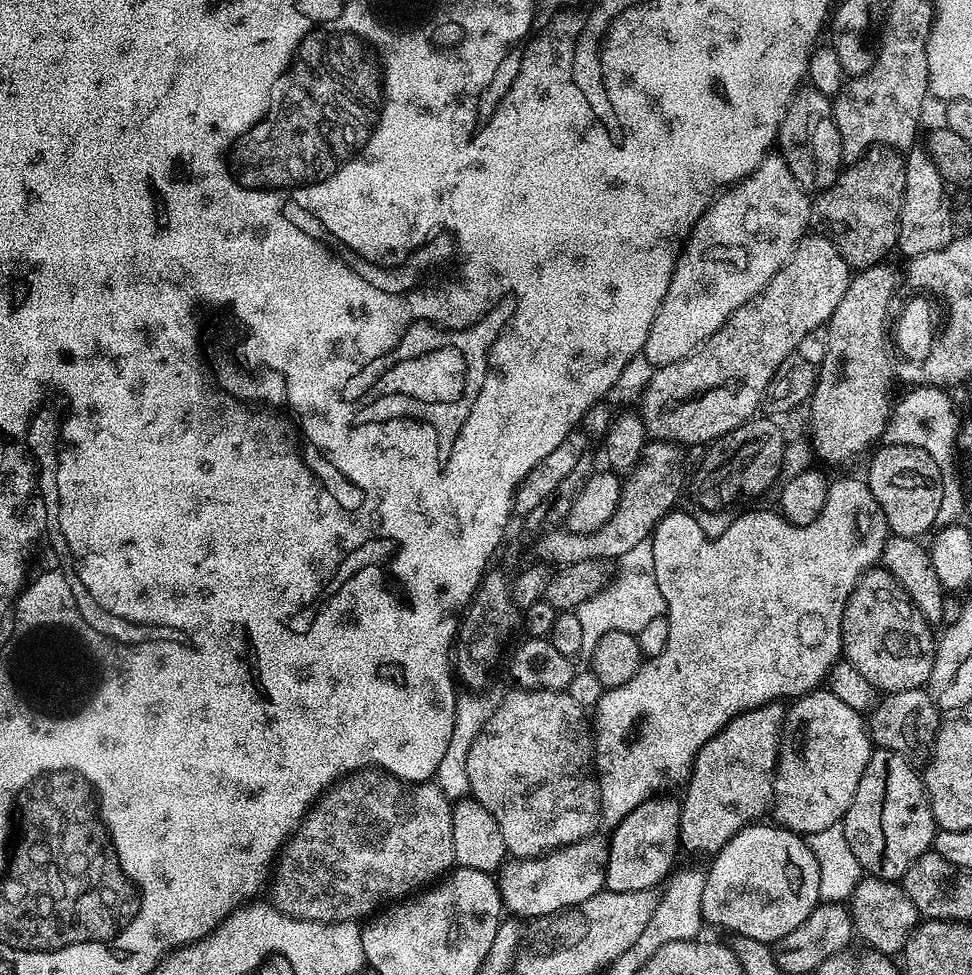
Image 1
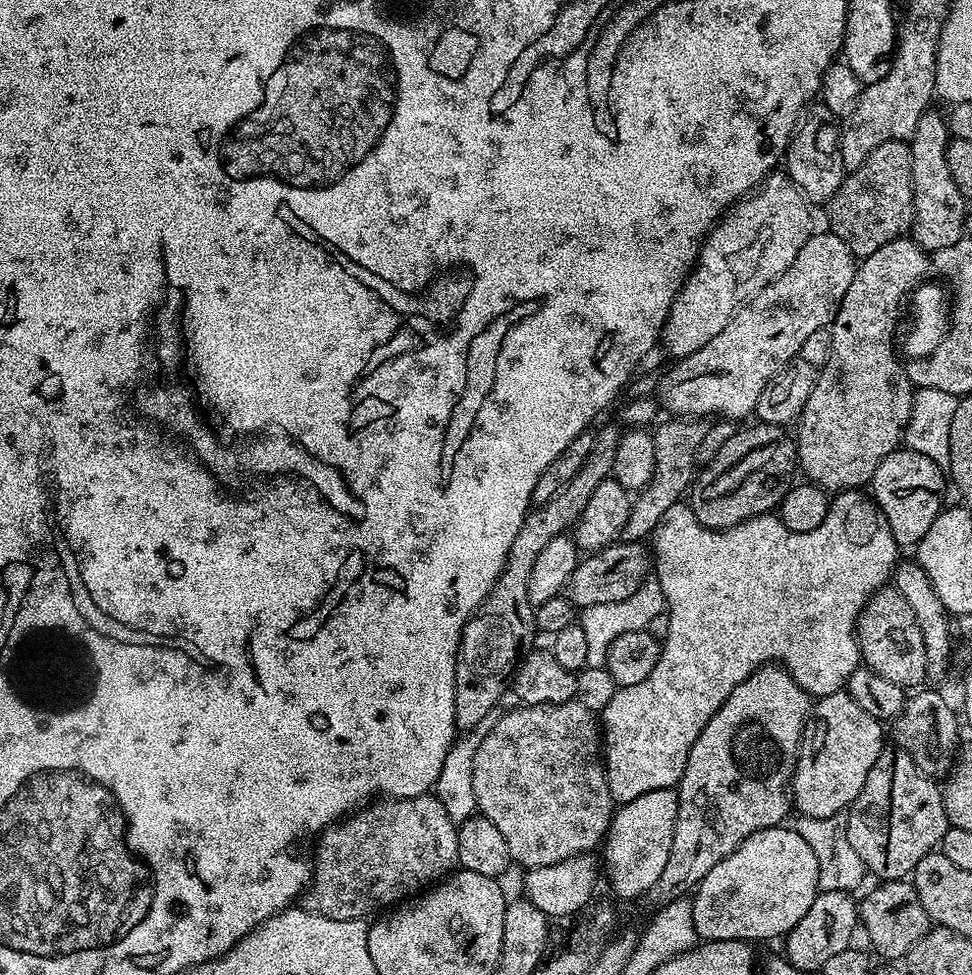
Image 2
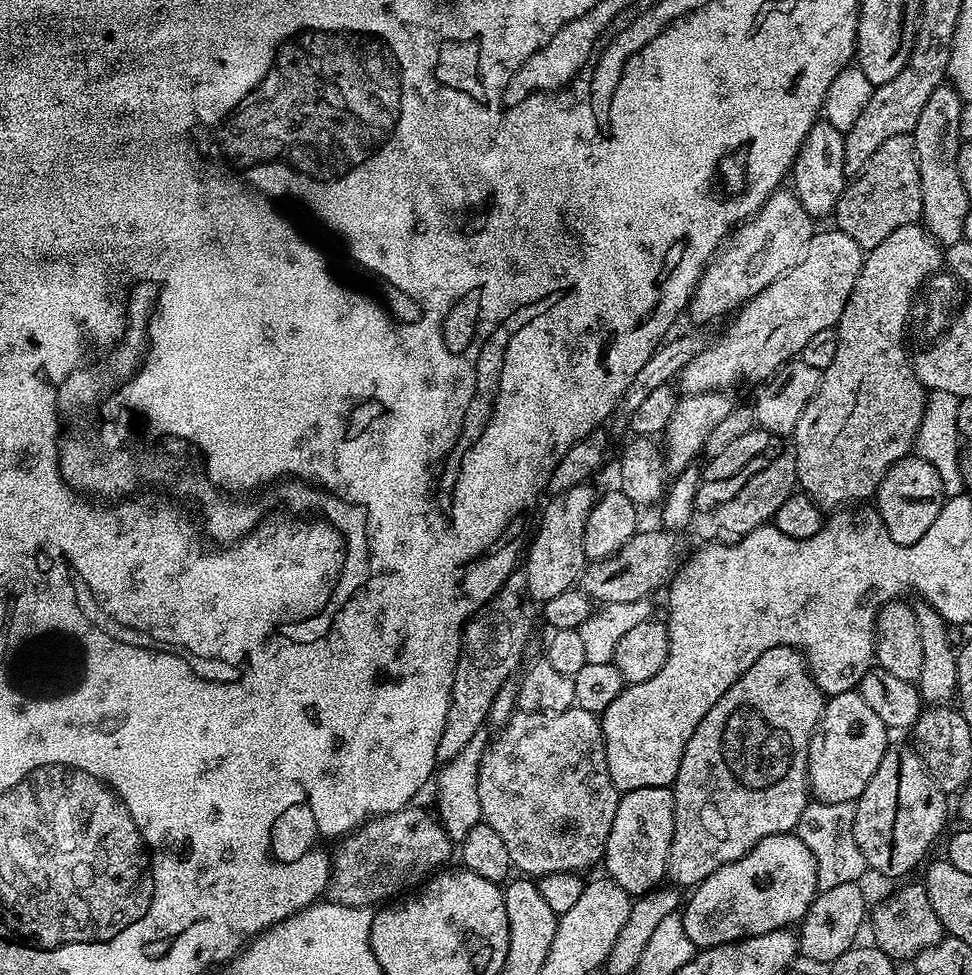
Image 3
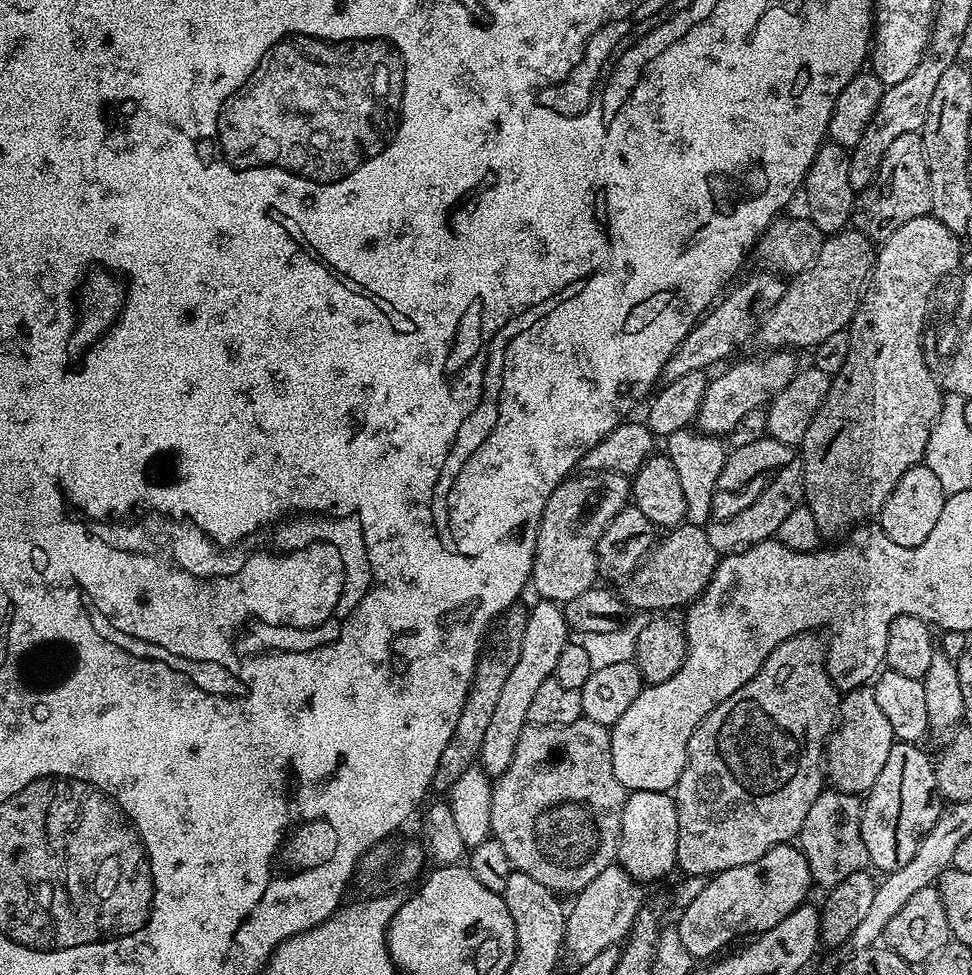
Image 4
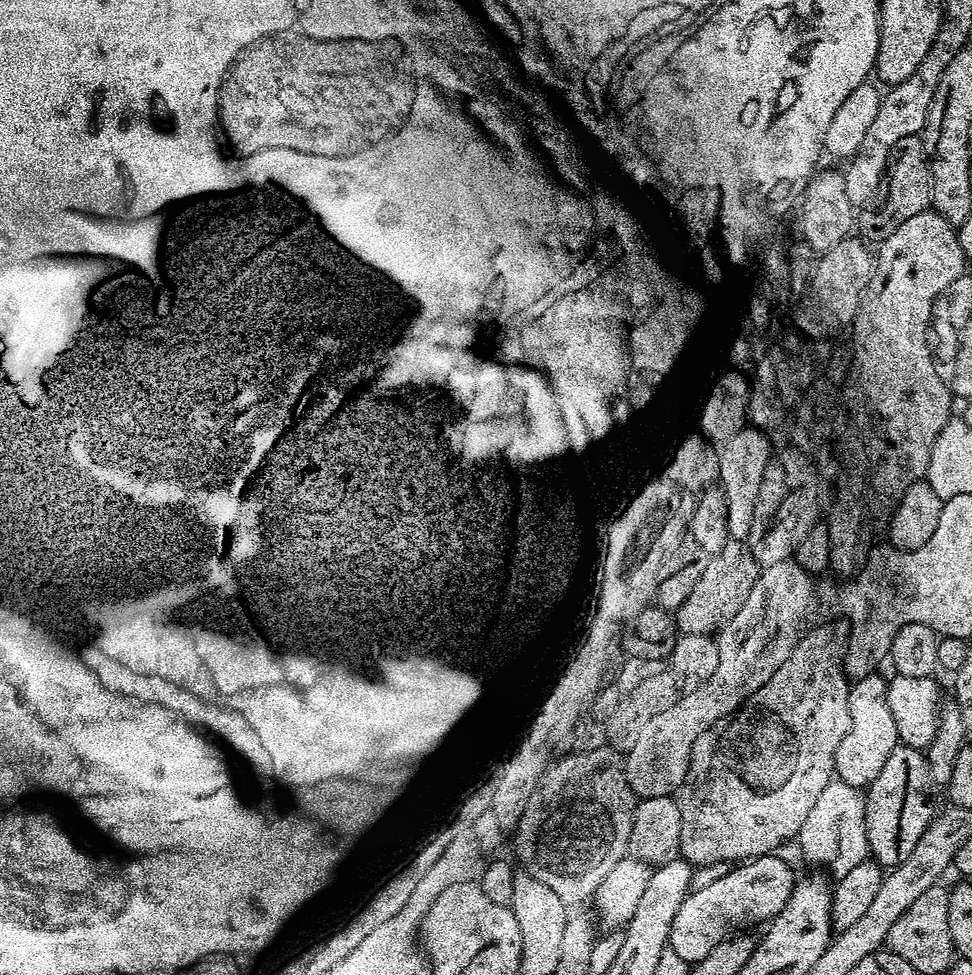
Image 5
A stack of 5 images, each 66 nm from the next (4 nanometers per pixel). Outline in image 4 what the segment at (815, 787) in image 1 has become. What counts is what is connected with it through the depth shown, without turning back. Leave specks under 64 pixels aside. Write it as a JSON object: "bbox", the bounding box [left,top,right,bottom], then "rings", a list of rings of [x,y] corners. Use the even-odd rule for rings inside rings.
{"bbox":[826,686,894,794],"rings":[[[865,686],[843,693],[838,723],[828,737],[826,749],[826,776],[831,787],[838,792],[866,794],[874,786],[886,758],[890,754],[894,737],[886,714],[882,714],[872,688]]]}

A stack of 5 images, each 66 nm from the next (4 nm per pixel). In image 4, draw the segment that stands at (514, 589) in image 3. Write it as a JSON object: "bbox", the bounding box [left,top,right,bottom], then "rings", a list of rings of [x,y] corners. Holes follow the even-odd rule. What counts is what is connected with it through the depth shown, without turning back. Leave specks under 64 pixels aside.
{"bbox":[431,602,529,794],"rings":[[[517,602],[495,617],[490,631],[486,636],[486,643],[480,649],[480,656],[476,659],[476,669],[472,674],[472,689],[468,692],[466,702],[462,706],[462,714],[458,714],[458,726],[454,726],[454,734],[450,734],[450,742],[446,742],[446,750],[442,750],[442,758],[438,758],[438,766],[434,770],[431,791],[447,794],[477,763],[480,751],[484,748],[484,739],[489,739],[489,721],[493,715],[494,706],[501,697],[502,686],[506,678],[519,661],[522,649],[522,638],[526,631],[529,609],[523,603]]]}

